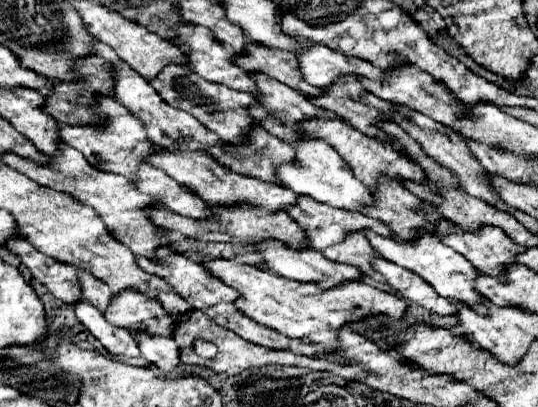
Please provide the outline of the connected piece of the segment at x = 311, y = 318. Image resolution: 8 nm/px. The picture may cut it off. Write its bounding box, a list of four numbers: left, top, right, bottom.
[204,257,406,349]

